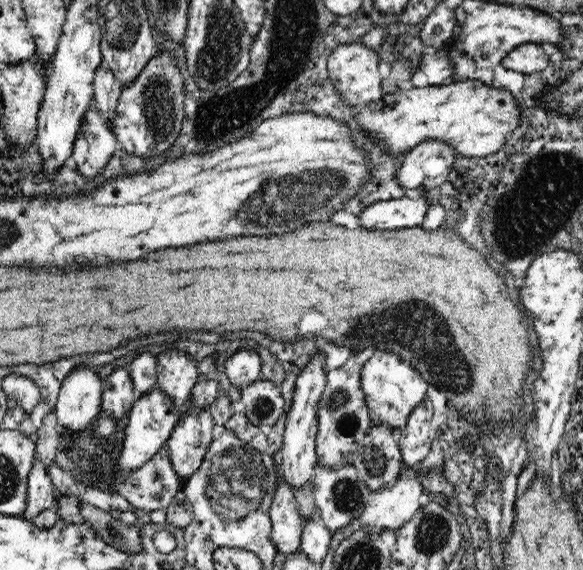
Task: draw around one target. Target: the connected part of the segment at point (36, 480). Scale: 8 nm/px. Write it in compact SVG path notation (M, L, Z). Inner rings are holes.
M35 458L27 476L27 507L21 516L30 521L43 510L56 508L58 496L48 470Z

